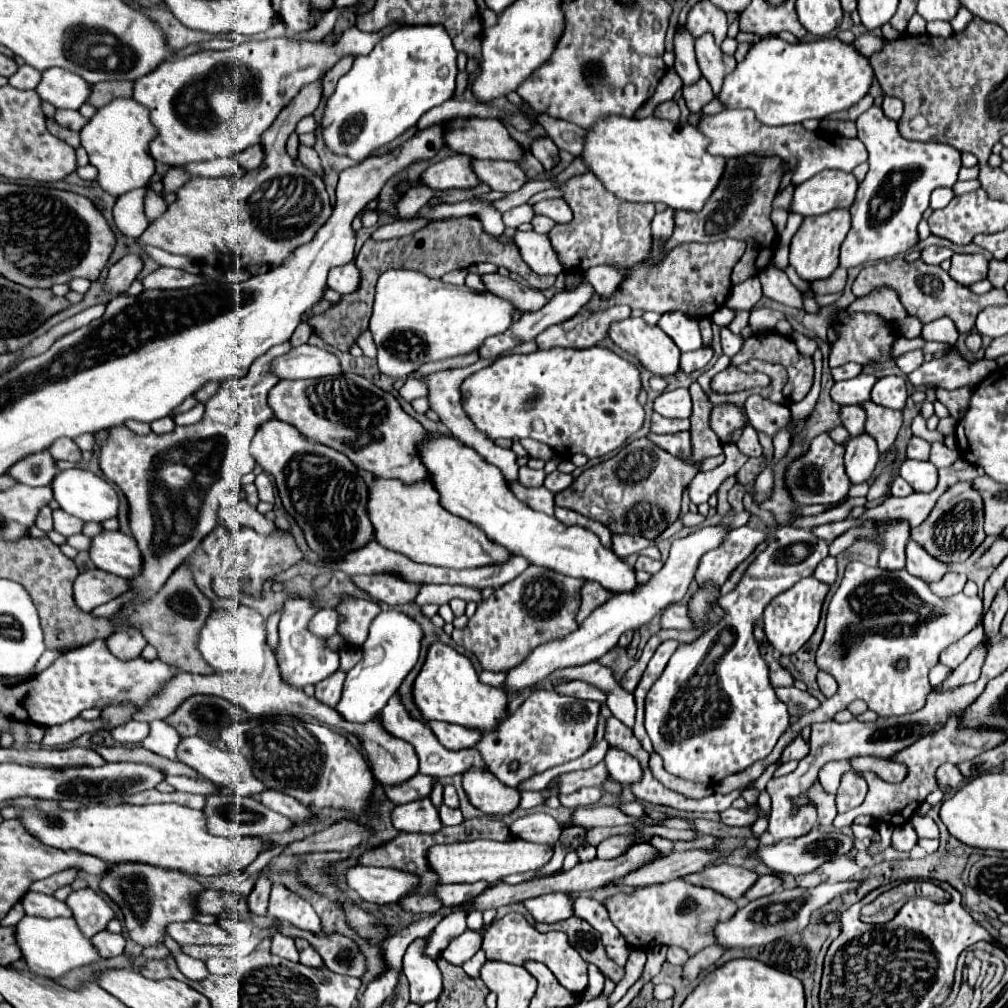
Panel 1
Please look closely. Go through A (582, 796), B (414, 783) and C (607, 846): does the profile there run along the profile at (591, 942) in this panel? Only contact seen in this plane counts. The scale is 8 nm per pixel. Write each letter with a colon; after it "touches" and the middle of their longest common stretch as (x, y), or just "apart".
A: apart
B: apart
C: apart

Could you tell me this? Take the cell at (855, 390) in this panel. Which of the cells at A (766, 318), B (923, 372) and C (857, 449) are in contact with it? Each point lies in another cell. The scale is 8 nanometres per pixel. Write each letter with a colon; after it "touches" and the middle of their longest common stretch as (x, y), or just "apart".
A: apart
B: apart
C: apart

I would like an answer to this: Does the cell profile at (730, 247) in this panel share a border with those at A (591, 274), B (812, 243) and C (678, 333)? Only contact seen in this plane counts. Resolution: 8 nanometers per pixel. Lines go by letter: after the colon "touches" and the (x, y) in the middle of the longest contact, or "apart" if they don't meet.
A: touches (616, 289)
B: apart
C: touches (681, 312)

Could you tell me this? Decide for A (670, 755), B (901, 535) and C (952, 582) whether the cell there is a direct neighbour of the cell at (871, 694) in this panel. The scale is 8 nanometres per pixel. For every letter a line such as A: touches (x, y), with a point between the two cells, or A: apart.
A: touches (755, 760)
B: touches (889, 570)
C: touches (941, 596)

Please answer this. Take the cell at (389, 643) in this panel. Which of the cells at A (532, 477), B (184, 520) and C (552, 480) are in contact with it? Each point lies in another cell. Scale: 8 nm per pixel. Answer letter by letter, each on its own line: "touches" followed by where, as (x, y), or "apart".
A: apart
B: apart
C: apart

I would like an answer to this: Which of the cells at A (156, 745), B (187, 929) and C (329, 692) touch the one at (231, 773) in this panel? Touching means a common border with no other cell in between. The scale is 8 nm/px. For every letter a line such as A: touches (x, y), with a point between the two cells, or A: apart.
A: touches (176, 750)
B: apart
C: apart

